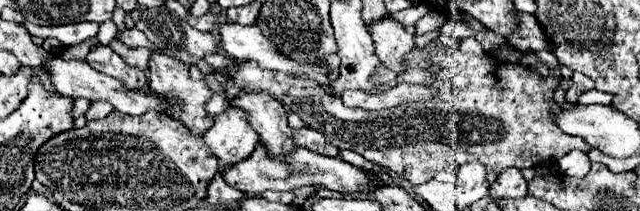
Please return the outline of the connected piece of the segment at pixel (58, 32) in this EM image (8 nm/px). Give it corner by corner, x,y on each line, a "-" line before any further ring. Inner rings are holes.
25,21
25,27
31,35
43,37
43,39
59,39
63,45
73,45
73,43
81,43
89,37
95,37
99,33
99,25
91,23
91,21
83,21
83,23
69,23
69,25
53,25
53,27
37,27

